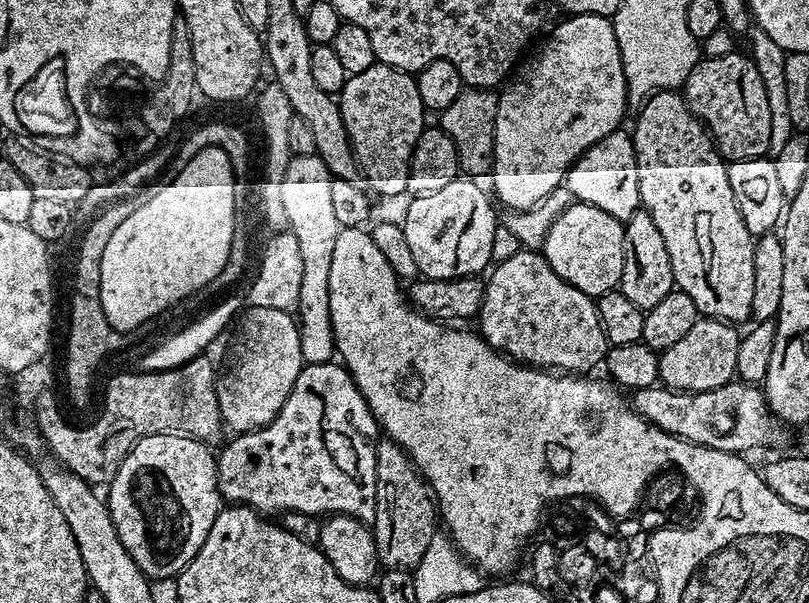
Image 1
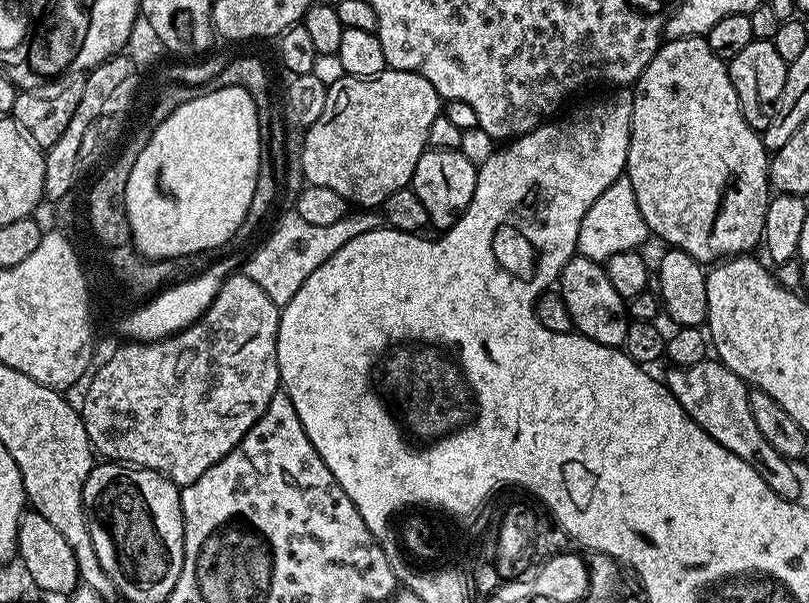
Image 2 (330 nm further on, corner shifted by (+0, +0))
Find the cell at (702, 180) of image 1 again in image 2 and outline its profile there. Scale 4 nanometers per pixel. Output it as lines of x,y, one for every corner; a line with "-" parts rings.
687,36
681,40
668,40
661,43
654,58
642,70
636,79
632,97
632,125
630,126
630,146
628,147
628,166
626,175
630,186
634,186
634,198
638,198
638,210
642,210
642,218
646,222
649,233
653,237
665,240
668,248
677,248
690,254
701,262
719,262
729,256
742,256
753,251
752,247
759,245
764,238
764,223
766,210
770,199
768,182
769,149
764,147
761,133
751,128
740,109
738,94
730,82
728,65
710,50
707,39
703,36

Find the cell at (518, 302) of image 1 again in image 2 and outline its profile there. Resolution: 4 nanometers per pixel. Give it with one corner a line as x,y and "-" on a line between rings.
579,254
573,256
560,273
558,291
564,299
566,310
570,312
573,329
579,335
605,344
608,348
620,348
623,345
630,323
626,301
620,297
618,290
614,290
614,286
610,286
610,278
606,278
601,261

